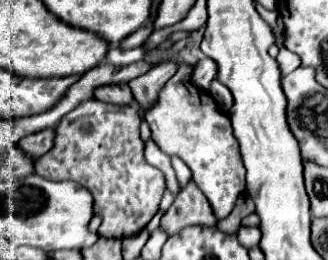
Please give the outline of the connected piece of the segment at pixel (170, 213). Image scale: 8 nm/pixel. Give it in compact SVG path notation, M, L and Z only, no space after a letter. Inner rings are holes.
M188 181L188 185L180 191L180 195L174 199L172 207L162 215L160 221L160 227L168 235L188 225L216 225L212 207L194 181Z

